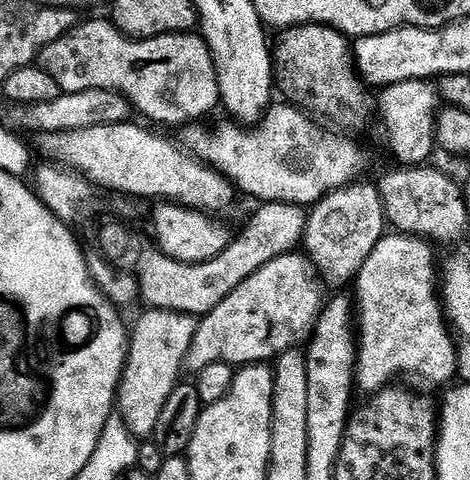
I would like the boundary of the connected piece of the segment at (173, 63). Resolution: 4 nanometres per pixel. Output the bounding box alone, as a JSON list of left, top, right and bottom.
[41,19,220,125]

